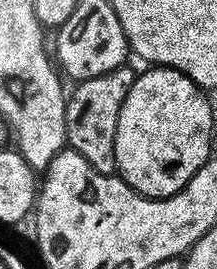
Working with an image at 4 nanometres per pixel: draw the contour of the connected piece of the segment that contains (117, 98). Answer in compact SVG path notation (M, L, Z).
M124 64L113 68L113 72L105 72L105 76L93 76L93 80L75 82L67 94L67 146L85 156L88 164L102 174L116 173L117 116L121 116L121 104L125 104L125 96L129 96L129 88L133 88L136 77L137 70L131 64Z

